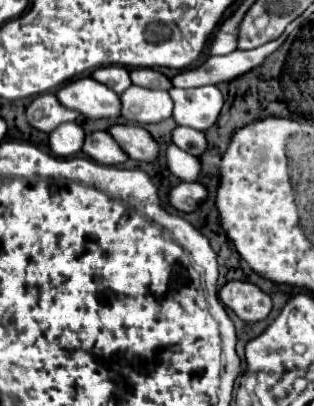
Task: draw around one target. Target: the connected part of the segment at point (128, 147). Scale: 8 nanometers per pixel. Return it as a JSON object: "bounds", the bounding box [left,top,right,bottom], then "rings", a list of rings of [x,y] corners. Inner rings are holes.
{"bounds":[109,124,159,162],"rings":[[[115,124],[109,134],[117,140],[117,144],[127,152],[129,158],[139,162],[155,162],[159,158],[159,146],[153,136],[133,124]]]}

